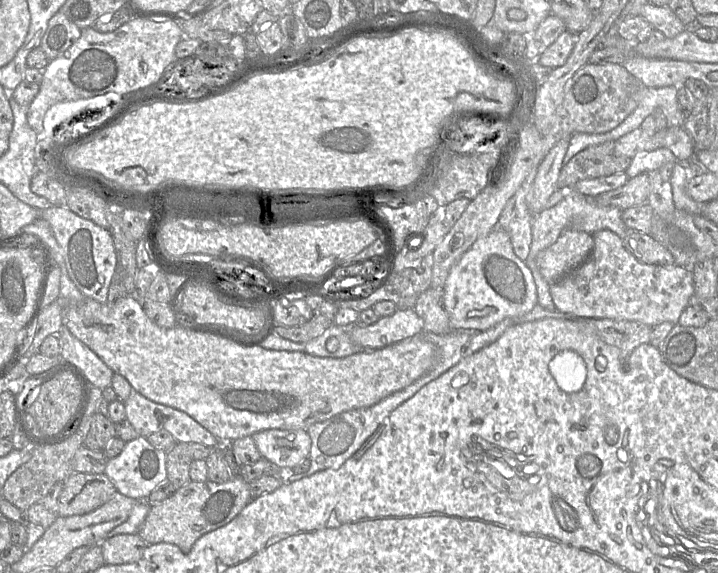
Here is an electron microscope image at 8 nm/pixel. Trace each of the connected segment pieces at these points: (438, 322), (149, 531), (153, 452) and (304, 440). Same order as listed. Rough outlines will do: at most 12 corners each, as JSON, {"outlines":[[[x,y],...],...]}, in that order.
{"outlines":[[[429,287],[414,310],[423,332],[455,331],[444,307],[443,288]],[[239,476],[190,481],[151,506],[137,534],[188,552],[251,499]],[[126,442],[104,474],[119,493],[146,500],[167,480],[166,452]],[[267,429],[251,437],[280,468],[309,456],[304,429]]]}

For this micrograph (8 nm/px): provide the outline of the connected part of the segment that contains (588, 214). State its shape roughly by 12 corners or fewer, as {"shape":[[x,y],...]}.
{"shape":[[576,189],[532,220],[524,261],[538,304],[557,310],[538,254],[567,228],[593,235],[610,230],[624,239],[622,210],[597,204]]}

